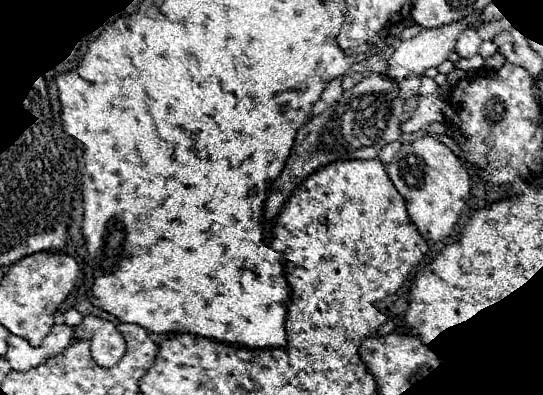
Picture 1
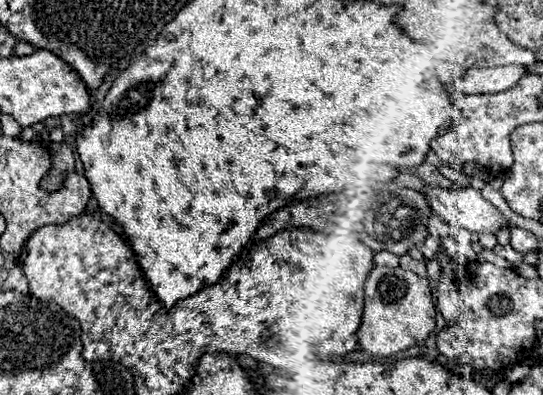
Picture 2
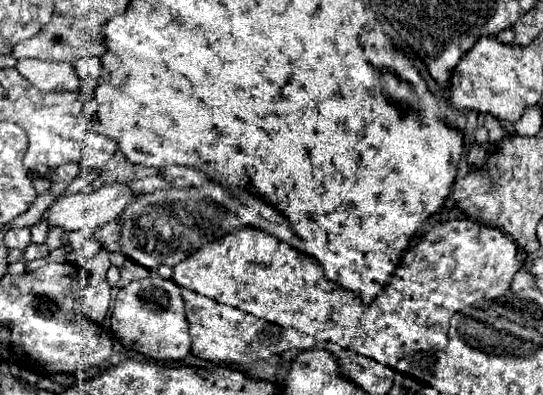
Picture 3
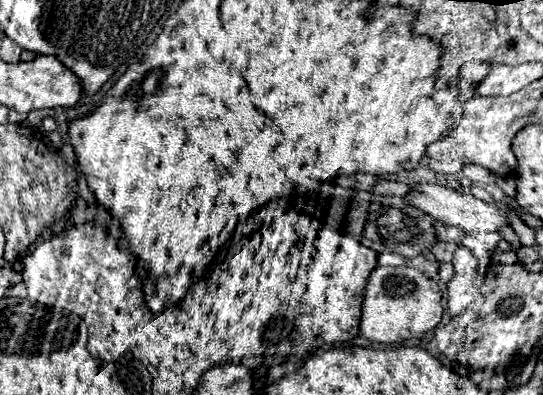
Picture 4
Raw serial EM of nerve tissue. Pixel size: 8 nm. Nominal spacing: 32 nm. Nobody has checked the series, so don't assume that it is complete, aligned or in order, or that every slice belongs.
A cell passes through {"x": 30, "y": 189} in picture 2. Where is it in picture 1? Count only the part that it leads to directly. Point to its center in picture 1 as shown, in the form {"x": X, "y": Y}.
{"x": 69, "y": 386}

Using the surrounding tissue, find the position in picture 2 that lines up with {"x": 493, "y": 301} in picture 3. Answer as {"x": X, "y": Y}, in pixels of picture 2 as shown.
{"x": 41, "y": 307}

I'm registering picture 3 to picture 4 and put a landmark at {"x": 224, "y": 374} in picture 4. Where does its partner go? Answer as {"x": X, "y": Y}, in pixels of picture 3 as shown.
{"x": 317, "y": 358}

